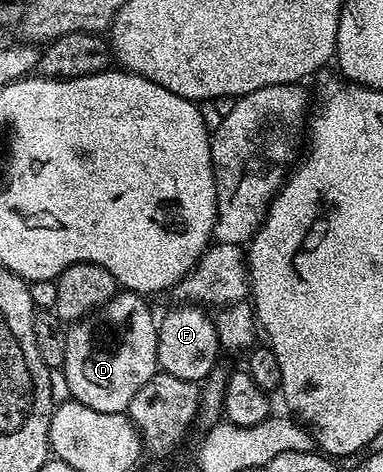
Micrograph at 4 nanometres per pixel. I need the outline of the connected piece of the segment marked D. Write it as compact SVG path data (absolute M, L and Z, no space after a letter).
M125 289L119 290L103 307L93 315L69 324L66 340L68 349L64 353L64 365L60 375L66 378L66 387L70 390L69 398L75 403L83 403L100 413L122 413L127 410L140 390L140 385L158 374L158 323L156 315L150 312L141 294Z

